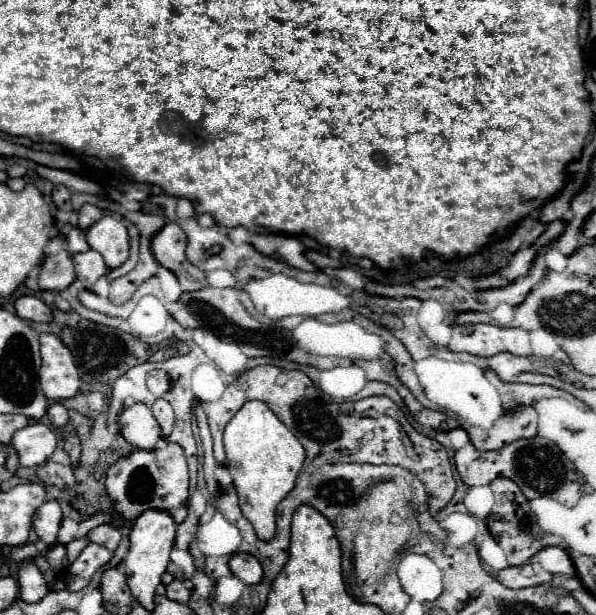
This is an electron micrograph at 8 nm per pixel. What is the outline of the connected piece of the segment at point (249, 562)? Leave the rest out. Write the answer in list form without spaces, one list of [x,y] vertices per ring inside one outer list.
[[[236,552],[230,556],[230,570],[236,578],[240,578],[248,586],[254,586],[262,580],[260,562],[252,554],[246,554],[246,552]]]

